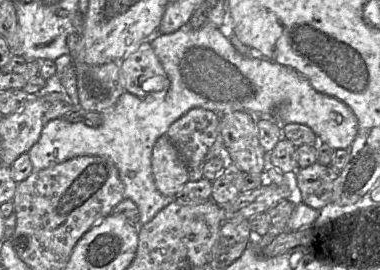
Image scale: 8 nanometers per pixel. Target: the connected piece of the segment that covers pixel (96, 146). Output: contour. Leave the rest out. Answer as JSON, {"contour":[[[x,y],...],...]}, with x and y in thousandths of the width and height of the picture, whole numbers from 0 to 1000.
{"contour":[[[545,81],[524,107],[495,93],[471,111],[424,126],[405,141],[395,167],[424,230],[445,293],[445,322],[382,363],[324,341],[305,381],[266,419],[268,456],[245,474],[218,448],[184,456],[168,437],[121,452],[100,522],[74,559],[87,637],[121,626],[182,589],[250,574],[274,578],[297,596],[324,678],[326,730],[353,744],[366,774],[366,833],[392,822],[424,774],[458,744],[458,726],[421,715],[400,641],[400,552],[413,515],[439,493],[447,463],[505,400],[537,400],[576,430],[616,411],[642,411],[666,426],[674,444],[687,433],[726,441],[737,463],[787,456],[816,470],[837,507],[879,556],[918,552],[942,493],[942,448],[932,419],[905,381],[863,352],[834,341],[811,300],[774,256],[729,237],[695,215],[650,211],[632,200],[579,107]]]}

